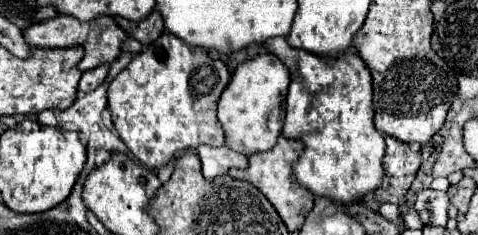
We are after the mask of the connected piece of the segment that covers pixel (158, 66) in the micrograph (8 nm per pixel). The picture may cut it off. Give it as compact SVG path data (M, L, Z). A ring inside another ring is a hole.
M164 32L148 46L146 52L136 54L132 62L110 82L108 108L112 112L114 128L134 158L150 170L158 170L186 150L196 150L202 144L212 148L224 146L224 132L216 118L216 104L228 82L230 72L222 60L212 60L202 48L192 48L170 32Z

